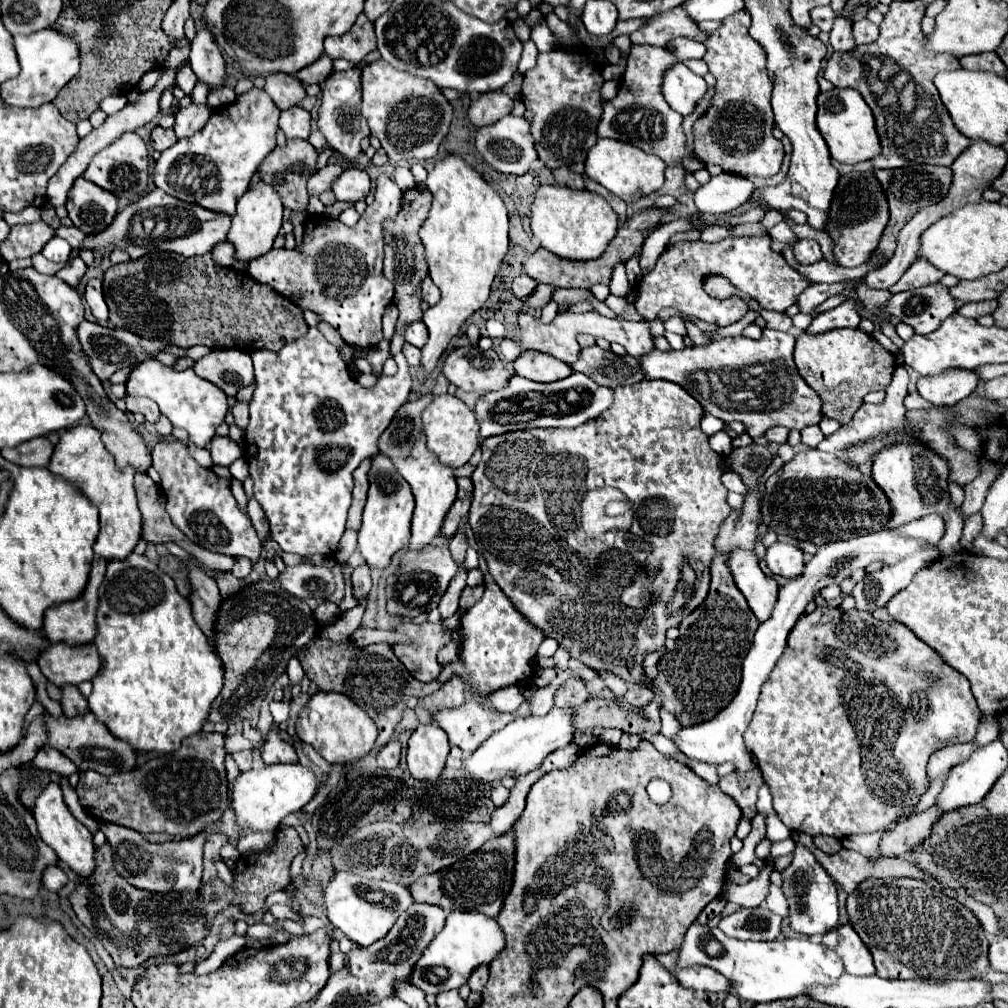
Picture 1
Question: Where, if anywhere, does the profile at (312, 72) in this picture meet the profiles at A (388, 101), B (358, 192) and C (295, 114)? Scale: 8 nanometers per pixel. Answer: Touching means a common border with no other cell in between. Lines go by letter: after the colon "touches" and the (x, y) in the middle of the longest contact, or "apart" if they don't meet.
A: apart
B: apart
C: apart

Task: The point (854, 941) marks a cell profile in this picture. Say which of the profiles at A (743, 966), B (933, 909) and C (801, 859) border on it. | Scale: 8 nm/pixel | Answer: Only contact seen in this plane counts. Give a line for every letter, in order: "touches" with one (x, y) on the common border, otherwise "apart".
A: touches (835, 952)
B: touches (865, 944)
C: touches (827, 931)

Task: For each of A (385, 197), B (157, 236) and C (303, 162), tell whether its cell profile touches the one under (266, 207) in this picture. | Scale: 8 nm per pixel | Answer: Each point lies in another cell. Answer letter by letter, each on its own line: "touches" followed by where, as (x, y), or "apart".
A: touches (261, 255)
B: touches (228, 228)
C: touches (276, 189)

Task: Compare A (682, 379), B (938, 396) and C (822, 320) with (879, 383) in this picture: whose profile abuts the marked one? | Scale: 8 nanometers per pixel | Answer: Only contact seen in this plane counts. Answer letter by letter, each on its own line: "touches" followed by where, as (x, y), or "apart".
A: touches (806, 381)
B: apart
C: touches (832, 329)

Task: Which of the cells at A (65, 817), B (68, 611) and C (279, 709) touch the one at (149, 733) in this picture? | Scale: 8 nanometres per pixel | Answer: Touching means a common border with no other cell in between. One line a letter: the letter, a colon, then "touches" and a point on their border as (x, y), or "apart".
A: apart
B: touches (98, 601)
C: apart

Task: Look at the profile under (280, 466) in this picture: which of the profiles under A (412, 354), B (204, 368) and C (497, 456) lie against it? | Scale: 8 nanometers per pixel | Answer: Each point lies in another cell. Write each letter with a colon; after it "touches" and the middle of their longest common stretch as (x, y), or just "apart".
A: touches (405, 358)
B: touches (253, 367)
C: apart

